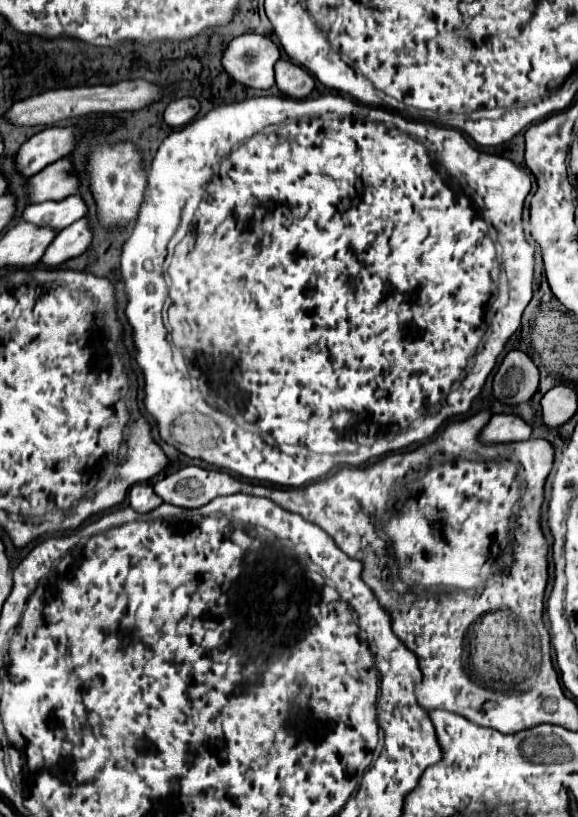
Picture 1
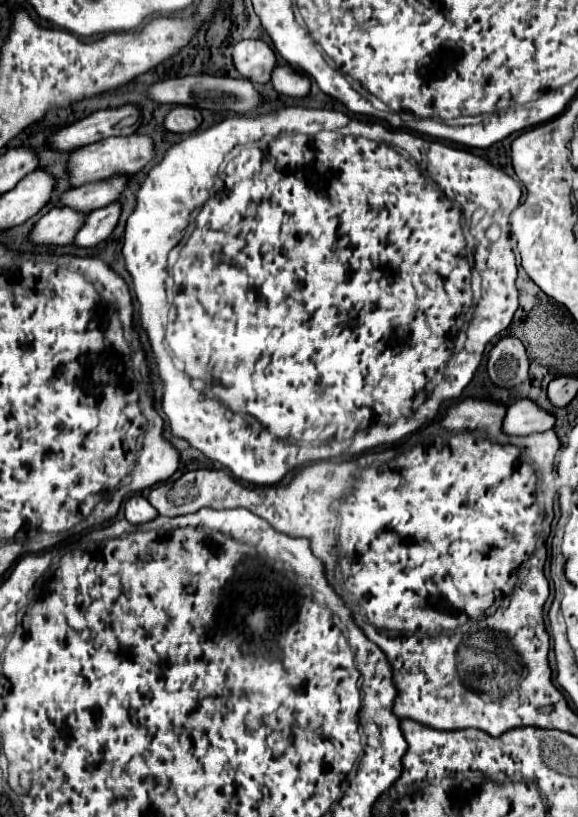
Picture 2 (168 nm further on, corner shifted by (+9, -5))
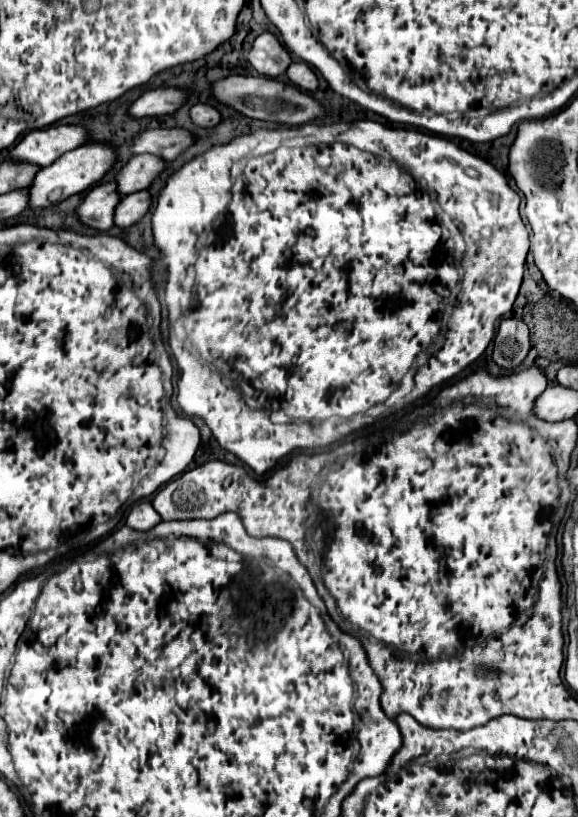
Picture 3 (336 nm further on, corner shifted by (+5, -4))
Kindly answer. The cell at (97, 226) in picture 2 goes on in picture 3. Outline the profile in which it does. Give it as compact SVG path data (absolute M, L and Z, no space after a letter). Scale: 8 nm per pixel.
M148 191L130 193L130 195L122 197L120 203L116 205L114 225L120 227L120 229L126 229L132 223L136 223L148 209L150 209L150 195L148 195Z

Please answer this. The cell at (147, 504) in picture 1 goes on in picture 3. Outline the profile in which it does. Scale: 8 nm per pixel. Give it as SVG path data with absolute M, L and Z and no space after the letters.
M144 499L144 501L138 501L130 509L126 525L132 527L132 529L136 529L136 531L148 531L156 523L160 523L160 521L162 521L162 517L158 515L158 511L152 507L152 503L148 499Z

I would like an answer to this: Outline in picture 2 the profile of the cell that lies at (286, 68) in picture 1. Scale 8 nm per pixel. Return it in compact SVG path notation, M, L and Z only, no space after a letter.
M278 66L272 74L272 84L274 90L296 98L306 96L310 92L310 78L292 66Z

